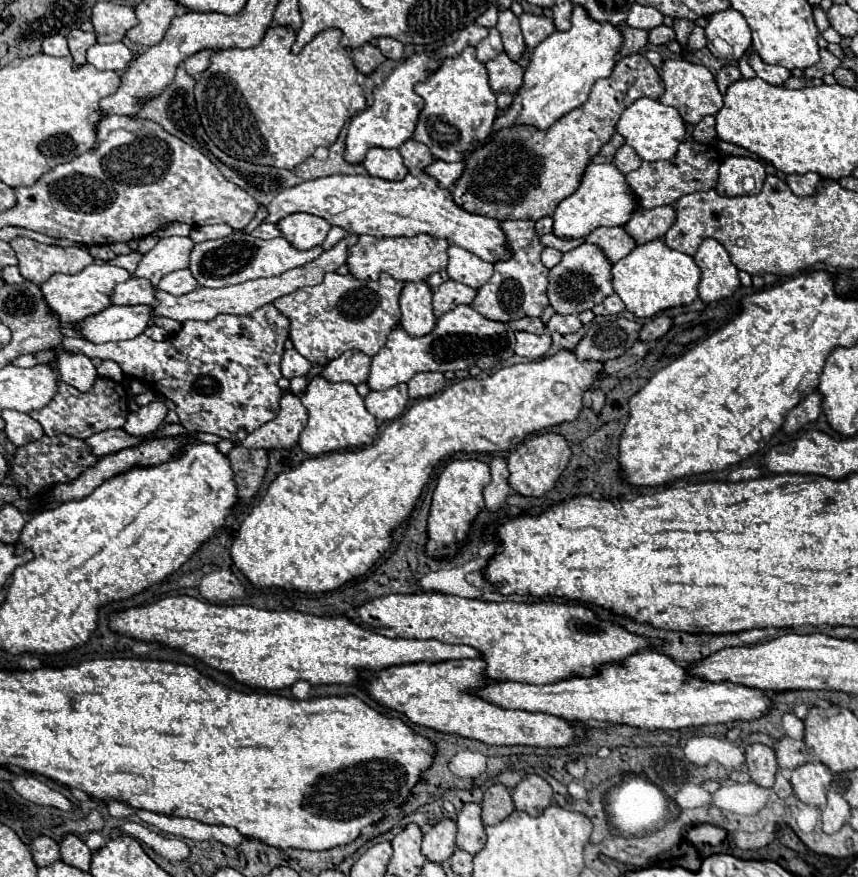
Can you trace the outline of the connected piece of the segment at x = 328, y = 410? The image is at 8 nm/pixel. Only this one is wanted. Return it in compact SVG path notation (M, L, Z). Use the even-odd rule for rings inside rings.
M317 375L301 397L301 403L309 411L307 427L301 431L299 445L309 455L323 455L349 447L367 447L377 437L377 419L365 409L363 397L351 383L331 383Z

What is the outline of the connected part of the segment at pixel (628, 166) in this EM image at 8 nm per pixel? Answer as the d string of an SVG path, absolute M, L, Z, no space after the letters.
M623 145L623 147L617 151L613 163L615 163L615 167L617 167L621 173L627 175L627 173L631 173L631 171L635 171L635 169L641 167L641 157L635 153L633 147Z

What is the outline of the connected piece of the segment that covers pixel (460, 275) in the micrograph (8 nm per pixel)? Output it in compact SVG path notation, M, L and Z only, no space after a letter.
M451 245L447 253L449 253L447 273L453 281L465 283L473 289L479 289L481 285L485 285L491 279L493 263L483 261L475 253L471 253L463 247L457 247L457 245Z

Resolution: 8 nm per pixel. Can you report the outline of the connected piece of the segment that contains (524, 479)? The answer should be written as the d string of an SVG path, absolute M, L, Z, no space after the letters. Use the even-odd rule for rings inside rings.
M549 431L549 433L533 435L525 443L521 443L515 451L511 451L511 455L507 457L507 467L509 467L509 473L511 473L509 485L513 487L513 491L517 491L521 495L543 497L545 493L549 493L555 487L555 481L559 479L559 475L567 467L571 455L573 453L571 453L565 437L561 433Z

